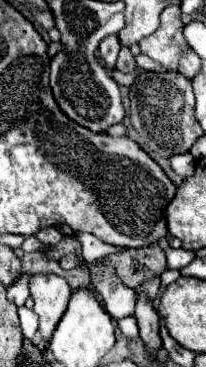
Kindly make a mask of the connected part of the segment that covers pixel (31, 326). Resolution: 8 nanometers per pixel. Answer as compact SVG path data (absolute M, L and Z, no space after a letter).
M25 306L19 308L19 320L21 320L21 330L25 338L33 338L33 334L37 332L37 314Z

